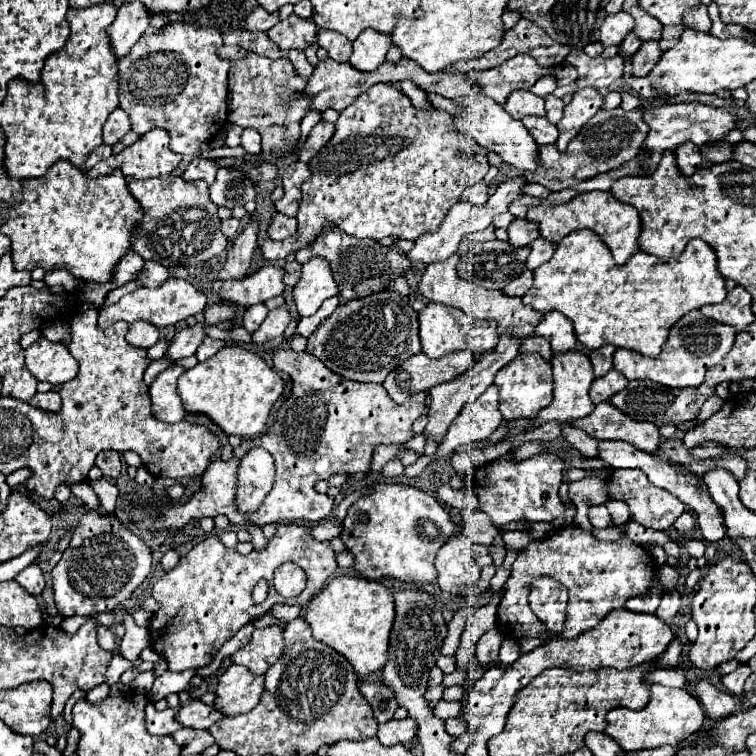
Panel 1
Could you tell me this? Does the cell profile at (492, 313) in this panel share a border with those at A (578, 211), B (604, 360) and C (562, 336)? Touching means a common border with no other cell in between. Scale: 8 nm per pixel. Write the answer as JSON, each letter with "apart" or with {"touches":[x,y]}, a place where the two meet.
{"A":"apart","B":"apart","C":{"touches":[538,324]}}

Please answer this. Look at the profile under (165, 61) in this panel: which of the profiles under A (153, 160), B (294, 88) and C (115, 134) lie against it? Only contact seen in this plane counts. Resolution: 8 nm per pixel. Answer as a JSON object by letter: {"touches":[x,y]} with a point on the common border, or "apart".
{"A":{"touches":[169,138]},"B":{"touches":[227,93]},"C":{"touches":[128,116]}}

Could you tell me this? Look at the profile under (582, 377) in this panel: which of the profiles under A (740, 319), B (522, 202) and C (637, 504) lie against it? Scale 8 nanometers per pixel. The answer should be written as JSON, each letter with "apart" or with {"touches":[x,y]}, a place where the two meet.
{"A":"apart","B":"apart","C":"apart"}

